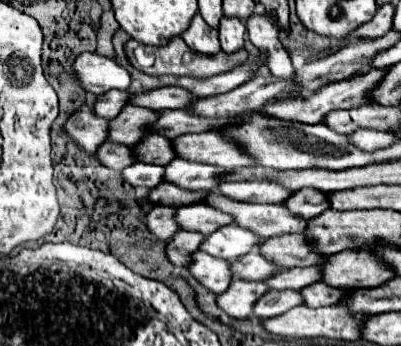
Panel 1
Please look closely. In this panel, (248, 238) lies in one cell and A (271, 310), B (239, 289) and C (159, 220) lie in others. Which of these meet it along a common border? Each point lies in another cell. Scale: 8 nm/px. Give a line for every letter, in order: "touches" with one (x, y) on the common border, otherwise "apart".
A: apart
B: apart
C: apart

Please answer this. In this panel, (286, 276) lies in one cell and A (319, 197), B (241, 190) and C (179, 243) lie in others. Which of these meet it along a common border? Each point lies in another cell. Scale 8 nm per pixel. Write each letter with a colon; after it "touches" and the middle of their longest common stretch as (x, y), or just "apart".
A: apart
B: apart
C: apart

